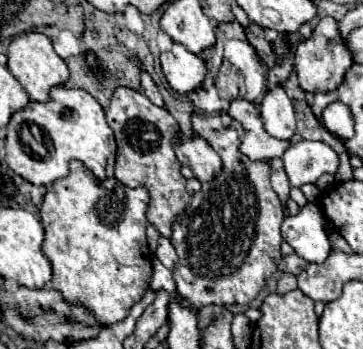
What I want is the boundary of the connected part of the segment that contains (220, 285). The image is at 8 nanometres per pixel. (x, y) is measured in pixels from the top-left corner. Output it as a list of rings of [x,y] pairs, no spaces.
[[[192,113],[192,127],[194,131],[208,141],[208,145],[220,155],[222,159],[222,173],[216,173],[214,179],[208,183],[202,183],[202,189],[192,195],[190,205],[184,213],[176,217],[172,223],[172,245],[178,253],[178,263],[174,267],[174,281],[176,281],[176,293],[186,297],[192,307],[200,309],[204,305],[248,305],[260,289],[266,285],[266,281],[274,275],[278,269],[278,263],[282,259],[280,245],[280,223],[284,219],[282,205],[278,201],[278,195],[270,187],[270,165],[266,161],[250,161],[240,151],[240,141],[244,135],[242,125],[230,117],[228,113],[216,113],[216,115],[204,115],[204,113]]]

